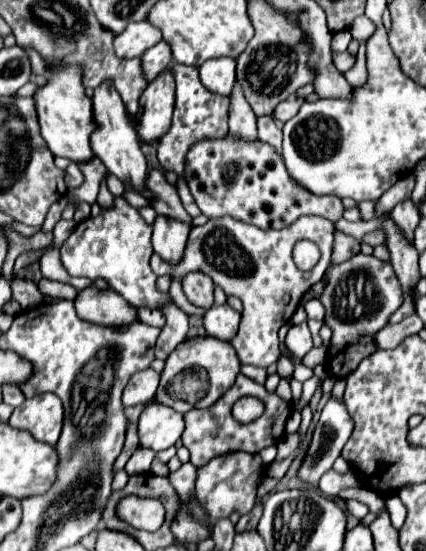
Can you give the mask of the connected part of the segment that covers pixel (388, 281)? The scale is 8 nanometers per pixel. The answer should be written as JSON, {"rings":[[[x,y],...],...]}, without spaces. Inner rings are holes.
{"rings":[[[358,252],[344,264],[330,264],[324,274],[324,292],[320,294],[320,302],[326,308],[324,324],[332,330],[332,340],[328,348],[328,358],[324,362],[326,370],[332,378],[346,378],[352,374],[362,358],[372,356],[376,352],[376,332],[382,330],[390,316],[402,304],[402,290],[396,274],[392,272],[392,264],[378,260],[374,254]]]}

